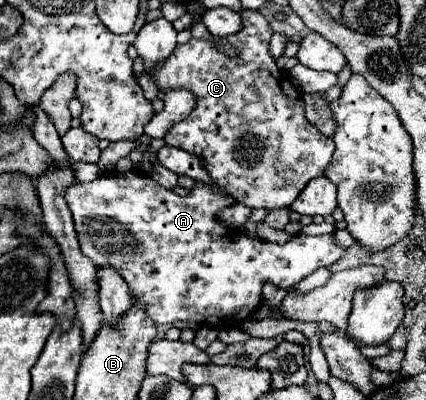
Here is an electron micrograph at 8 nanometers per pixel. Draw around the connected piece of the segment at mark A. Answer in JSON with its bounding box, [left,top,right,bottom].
[65,169,345,329]

